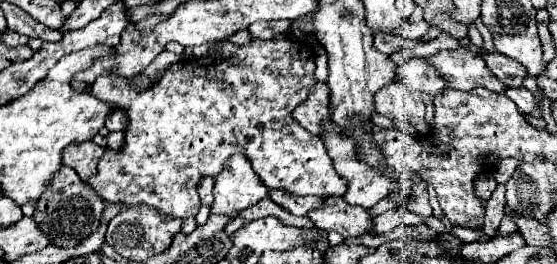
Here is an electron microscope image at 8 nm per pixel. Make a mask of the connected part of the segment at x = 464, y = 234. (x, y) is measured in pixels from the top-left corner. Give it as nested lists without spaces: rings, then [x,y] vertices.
[[[453,226],[451,234],[461,239],[464,243],[471,243],[475,241],[484,241],[487,239],[482,230],[465,229],[459,226]]]

